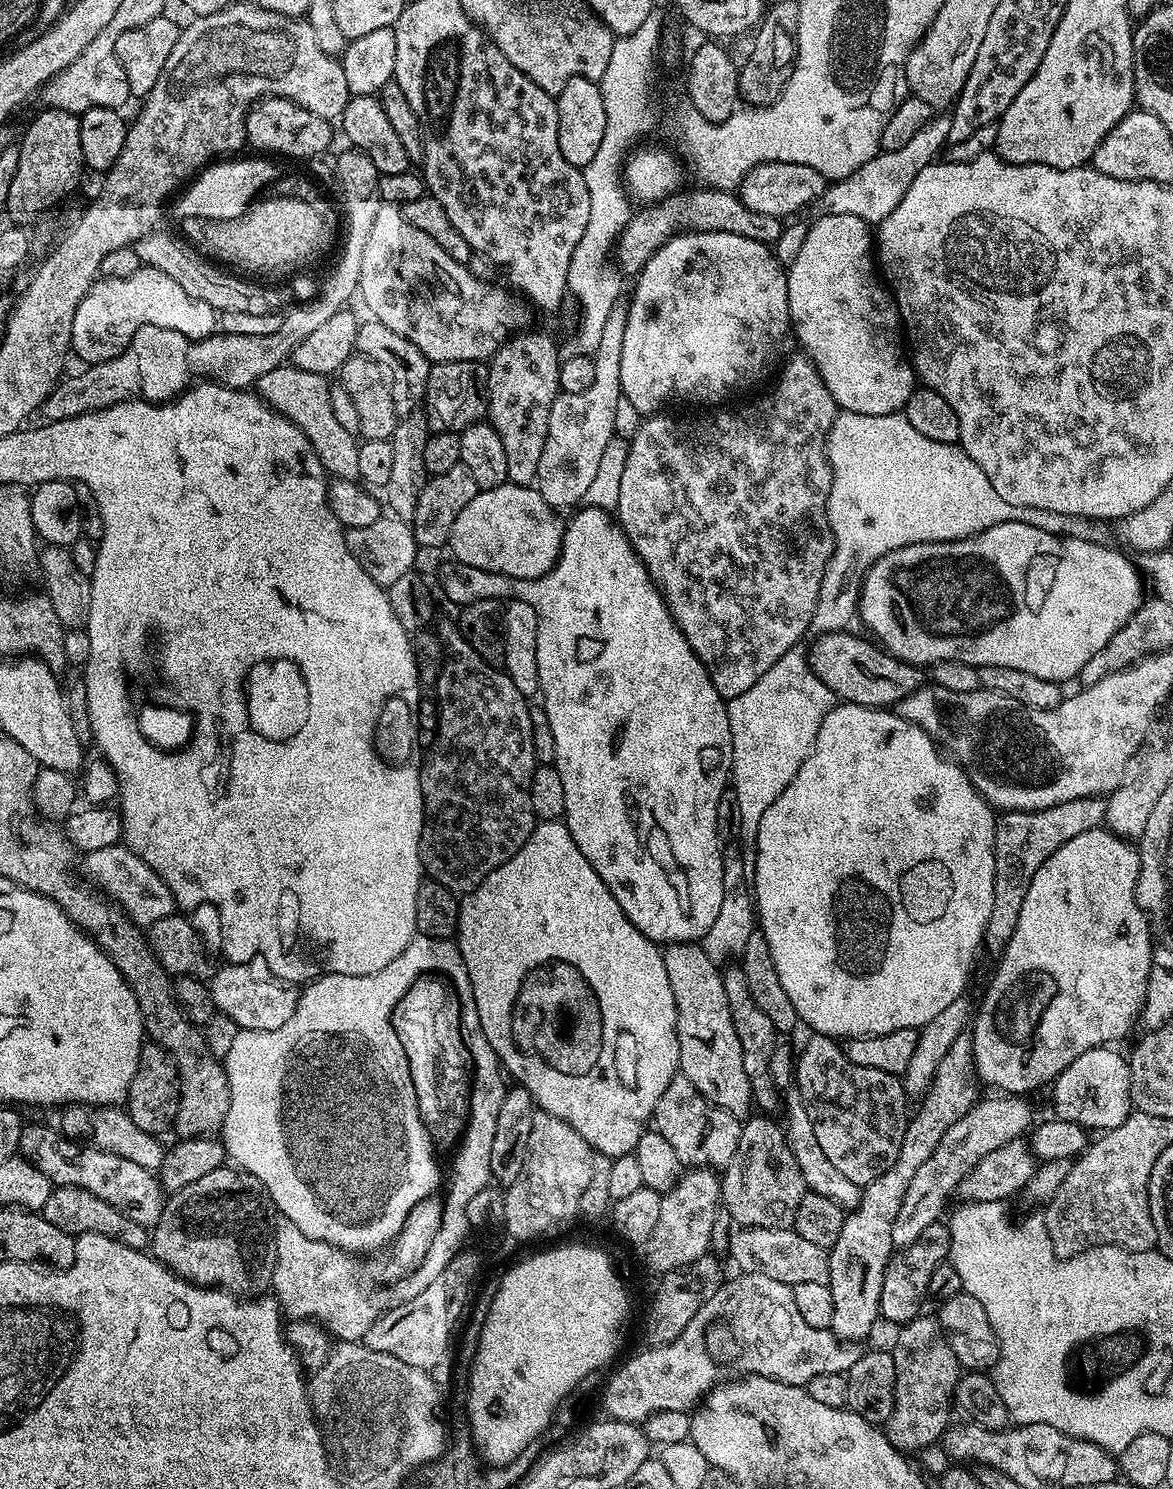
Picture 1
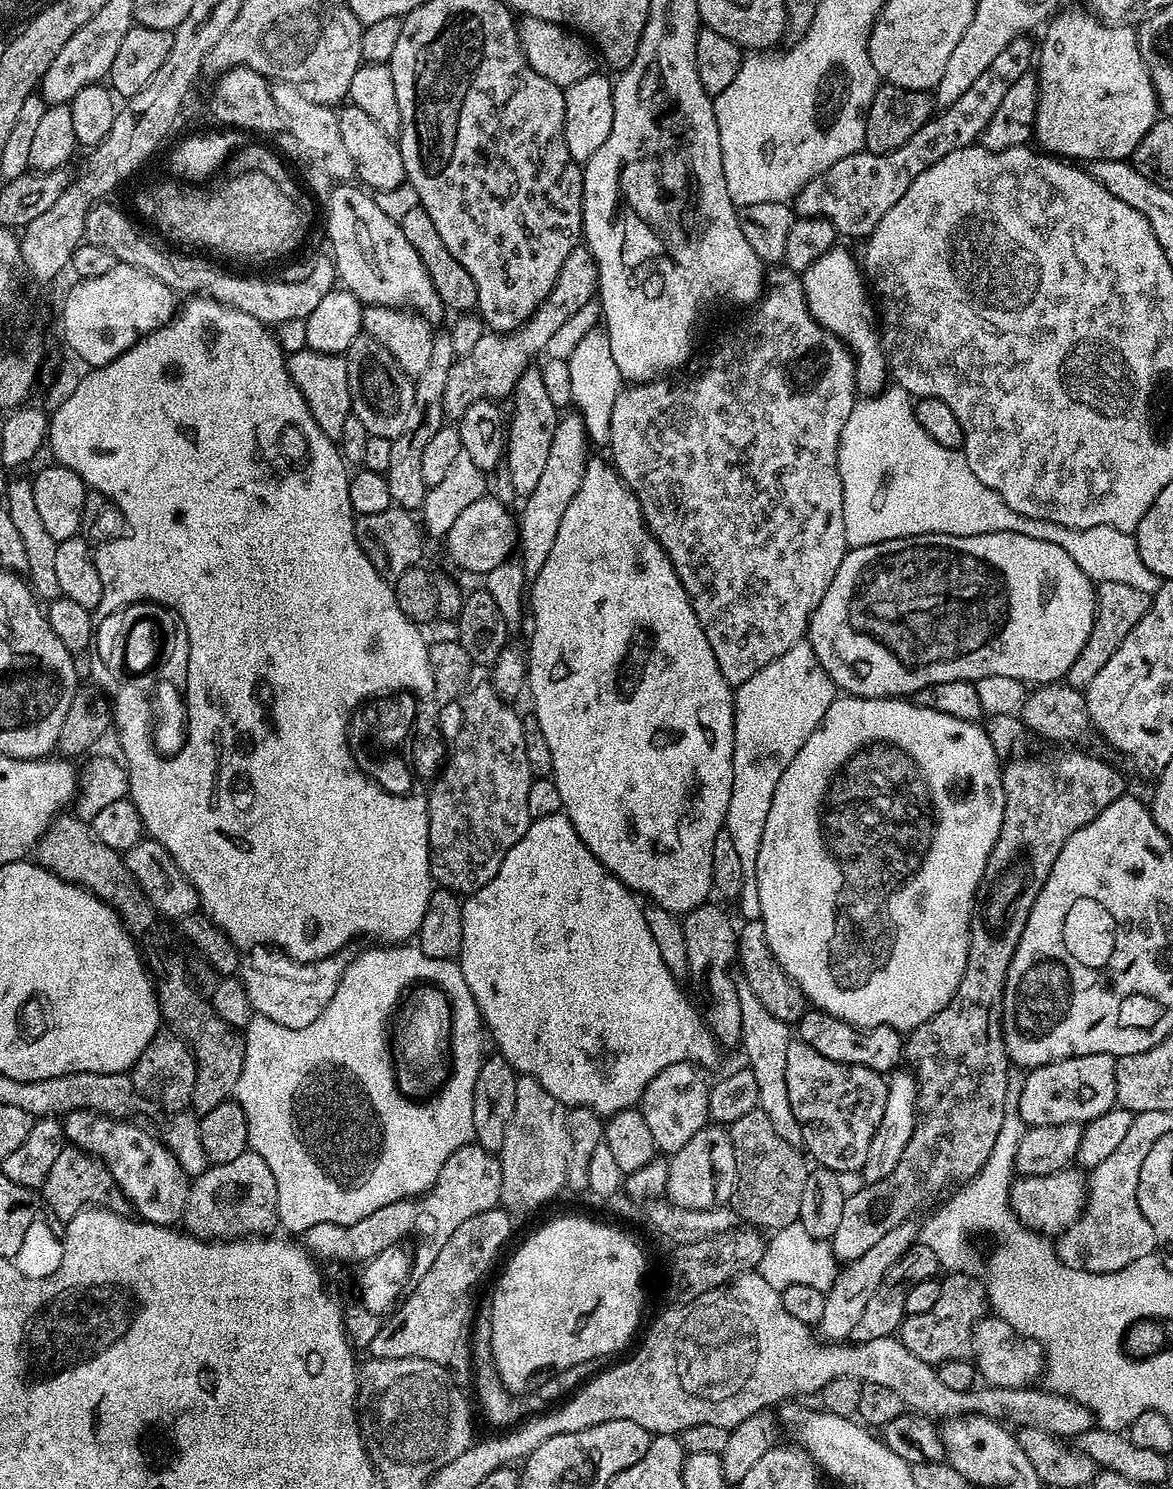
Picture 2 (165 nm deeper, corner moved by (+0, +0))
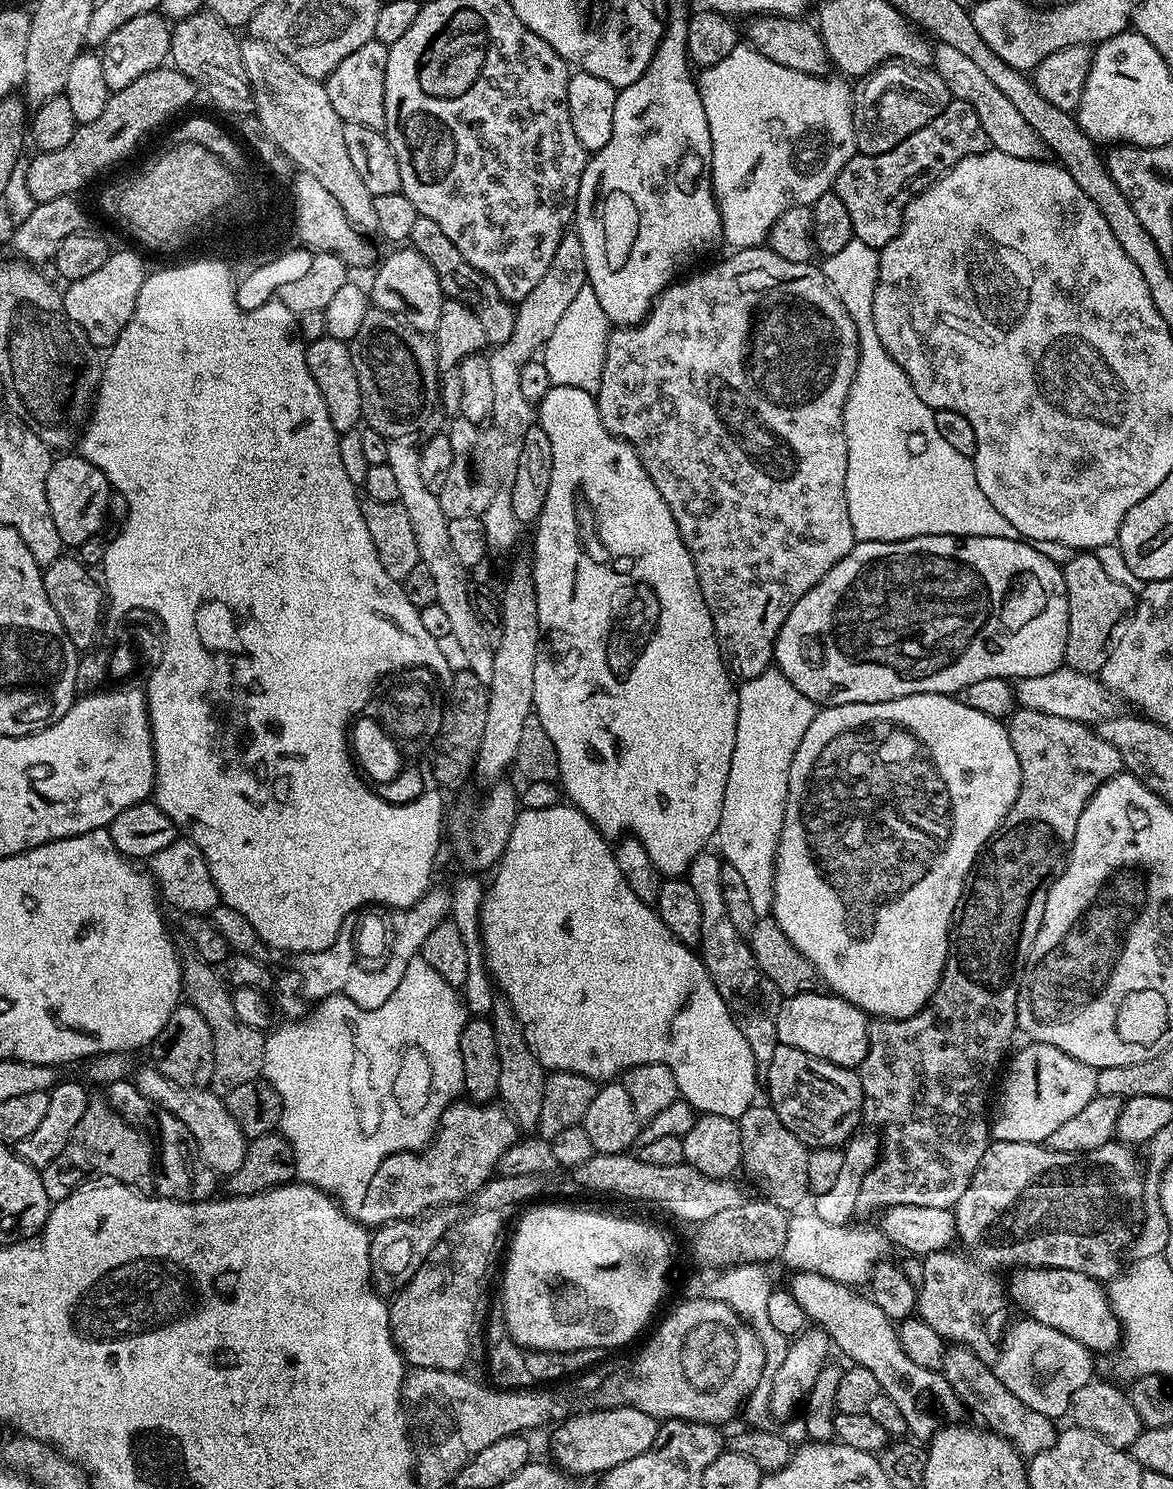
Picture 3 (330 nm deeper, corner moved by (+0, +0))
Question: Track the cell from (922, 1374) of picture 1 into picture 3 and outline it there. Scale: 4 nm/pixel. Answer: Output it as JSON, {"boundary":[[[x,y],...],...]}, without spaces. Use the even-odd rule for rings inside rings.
{"boundary":[[[993,1139],[989,1143],[986,1154],[982,1154],[982,1162],[978,1162],[978,1170],[974,1178],[970,1178],[970,1186],[966,1186],[966,1191],[962,1198],[954,1206],[956,1218],[956,1235],[958,1244],[964,1249],[961,1252],[955,1250],[945,1250],[930,1253],[923,1257],[922,1282],[918,1285],[916,1294],[916,1312],[919,1319],[926,1322],[926,1326],[931,1326],[933,1330],[938,1330],[938,1334],[946,1342],[953,1345],[968,1348],[982,1362],[995,1366],[1000,1353],[1000,1341],[1004,1339],[1006,1329],[1009,1327],[1008,1308],[1010,1309],[1010,1297],[1006,1291],[1006,1284],[996,1277],[996,1272],[992,1268],[1010,1268],[1009,1270],[1021,1270],[1025,1268],[1061,1268],[1062,1270],[1081,1271],[1082,1274],[1089,1275],[1090,1278],[1101,1282],[1108,1282],[1121,1271],[1120,1255],[1125,1255],[1126,1249],[1132,1243],[1133,1236],[1141,1227],[1140,1219],[1144,1216],[1144,1176],[1142,1164],[1136,1161],[1136,1156],[1131,1147],[1119,1142],[1109,1142],[1106,1146],[1098,1146],[1098,1150],[1089,1152],[1059,1152],[1044,1144],[1031,1144],[1030,1142],[1006,1142],[1005,1140]]]}

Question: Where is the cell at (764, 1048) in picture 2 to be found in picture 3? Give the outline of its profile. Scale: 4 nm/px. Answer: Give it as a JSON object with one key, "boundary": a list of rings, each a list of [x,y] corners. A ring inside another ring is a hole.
{"boundary":[[[705,850],[697,854],[686,873],[690,886],[694,886],[694,895],[698,897],[698,907],[702,912],[698,955],[703,960],[718,994],[722,994],[738,1030],[742,1030],[742,1038],[746,1038],[757,1065],[766,1066],[778,1043],[776,1027],[782,997],[774,982],[770,982],[770,978],[762,974],[745,933],[739,932],[734,922],[730,922],[730,914],[726,914],[726,898],[722,898],[721,863],[721,857],[715,851]]]}

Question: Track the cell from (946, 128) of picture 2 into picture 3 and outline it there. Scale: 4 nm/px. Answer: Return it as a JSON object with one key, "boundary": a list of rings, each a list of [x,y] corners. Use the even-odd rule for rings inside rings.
{"boundary":[[[949,99],[946,110],[938,114],[938,118],[930,118],[922,130],[914,130],[906,142],[898,142],[894,150],[886,150],[886,154],[874,154],[873,156],[854,155],[836,179],[834,190],[838,198],[846,205],[846,211],[850,214],[850,222],[854,226],[854,237],[866,242],[866,246],[874,249],[885,248],[898,234],[900,224],[904,221],[904,208],[911,202],[912,197],[929,188],[944,173],[949,172],[959,160],[967,156],[977,156],[989,151],[990,145],[986,134],[982,130],[982,122],[978,122],[978,114],[974,106],[970,106],[964,100]]]}

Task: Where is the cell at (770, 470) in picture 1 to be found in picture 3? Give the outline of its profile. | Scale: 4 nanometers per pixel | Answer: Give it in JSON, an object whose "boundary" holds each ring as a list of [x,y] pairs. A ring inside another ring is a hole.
{"boundary":[[[767,246],[741,248],[728,255],[732,256],[669,284],[656,297],[648,315],[640,323],[616,326],[609,331],[600,388],[594,395],[606,430],[619,440],[625,440],[636,451],[646,474],[650,474],[650,482],[658,486],[658,494],[662,494],[666,506],[670,506],[678,534],[692,555],[698,586],[714,622],[724,666],[737,681],[743,682],[769,671],[774,660],[778,630],[782,630],[782,622],[786,622],[790,610],[794,610],[794,602],[818,586],[818,582],[822,582],[830,569],[842,562],[842,558],[846,558],[858,542],[846,502],[848,447],[844,433],[844,407],[854,382],[860,347],[858,330],[850,314],[846,314],[846,306],[842,306],[828,285],[823,267],[816,265],[815,268],[812,262],[786,262],[786,258],[778,258],[778,254],[771,252]]]}

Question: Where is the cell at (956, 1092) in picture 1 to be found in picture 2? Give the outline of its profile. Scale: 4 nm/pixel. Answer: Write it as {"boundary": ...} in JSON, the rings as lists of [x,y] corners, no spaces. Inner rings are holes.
{"boundary":[[[1052,751],[1056,752],[1050,753],[1049,756],[1024,756],[1021,760],[1012,758],[1003,765],[1004,813],[1002,814],[1002,826],[1000,827],[998,838],[988,855],[986,870],[984,871],[984,876],[980,879],[980,889],[976,892],[976,907],[972,910],[972,933],[968,936],[968,957],[966,958],[966,970],[962,974],[962,982],[958,982],[958,990],[954,994],[954,998],[950,998],[950,1002],[946,1002],[946,1006],[942,1010],[938,1010],[938,1014],[934,1014],[932,1020],[928,1020],[922,1026],[911,1029],[906,1036],[903,1055],[907,1059],[908,1056],[912,1059],[913,1066],[911,1065],[911,1067],[918,1077],[918,1087],[916,1089],[916,1111],[918,1115],[916,1125],[914,1126],[914,1134],[910,1134],[910,1142],[906,1142],[906,1150],[902,1150],[902,1158],[898,1158],[898,1166],[894,1166],[894,1170],[890,1174],[886,1174],[886,1178],[882,1178],[878,1182],[867,1186],[860,1186],[860,1189],[853,1196],[851,1193],[845,1199],[842,1206],[842,1219],[840,1219],[838,1230],[834,1230],[830,1241],[833,1254],[836,1255],[836,1259],[840,1262],[862,1258],[862,1254],[866,1254],[866,1250],[870,1250],[870,1246],[875,1246],[884,1235],[890,1234],[890,1230],[894,1230],[899,1224],[905,1223],[911,1217],[908,1215],[915,1208],[920,1208],[927,1200],[934,1199],[947,1184],[953,1183],[952,1185],[955,1185],[957,1182],[967,1182],[974,1179],[978,1174],[978,1170],[982,1170],[986,1158],[990,1158],[990,1150],[994,1150],[994,1142],[998,1138],[998,1129],[1002,1127],[1010,1079],[1010,1073],[1008,1073],[1010,1061],[1008,1059],[1008,1051],[1004,1045],[1004,987],[1006,986],[1008,967],[1014,958],[1014,950],[1018,950],[1018,942],[1022,938],[1022,930],[1026,930],[1026,918],[1030,918],[1030,910],[1034,906],[1034,902],[1038,898],[1038,894],[1042,890],[1042,886],[1058,858],[1058,854],[1062,854],[1062,846],[1066,846],[1066,842],[1073,834],[1078,830],[1082,830],[1082,826],[1094,822],[1094,818],[1098,818],[1098,814],[1102,814],[1102,810],[1106,810],[1106,806],[1110,806],[1113,802],[1120,799],[1121,796],[1125,795],[1126,792],[1124,776],[1114,765],[1107,764],[1106,761],[1099,760],[1096,756],[1087,756],[1084,752]]]}

